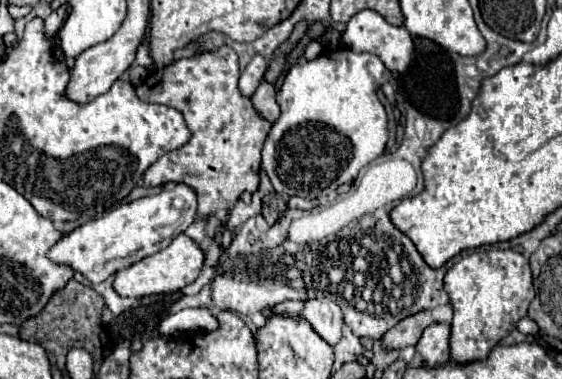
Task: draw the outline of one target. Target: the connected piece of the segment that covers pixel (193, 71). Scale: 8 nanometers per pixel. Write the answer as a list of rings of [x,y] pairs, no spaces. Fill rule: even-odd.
[[[222,46],[216,52],[206,52],[200,54],[198,58],[182,58],[172,62],[162,70],[160,80],[156,86],[146,88],[146,84],[136,86],[136,94],[140,100],[150,102],[150,104],[164,104],[170,108],[176,108],[182,112],[192,138],[186,146],[178,150],[178,154],[164,154],[158,158],[146,172],[144,172],[144,186],[154,188],[154,186],[164,186],[166,182],[182,182],[198,194],[198,216],[214,214],[216,210],[230,210],[238,196],[242,192],[254,192],[258,188],[258,168],[260,168],[260,150],[264,146],[264,140],[270,130],[270,122],[262,120],[254,108],[252,102],[242,96],[238,90],[238,58],[230,46]],[[206,98],[216,98],[216,102],[222,104],[210,104]]]

